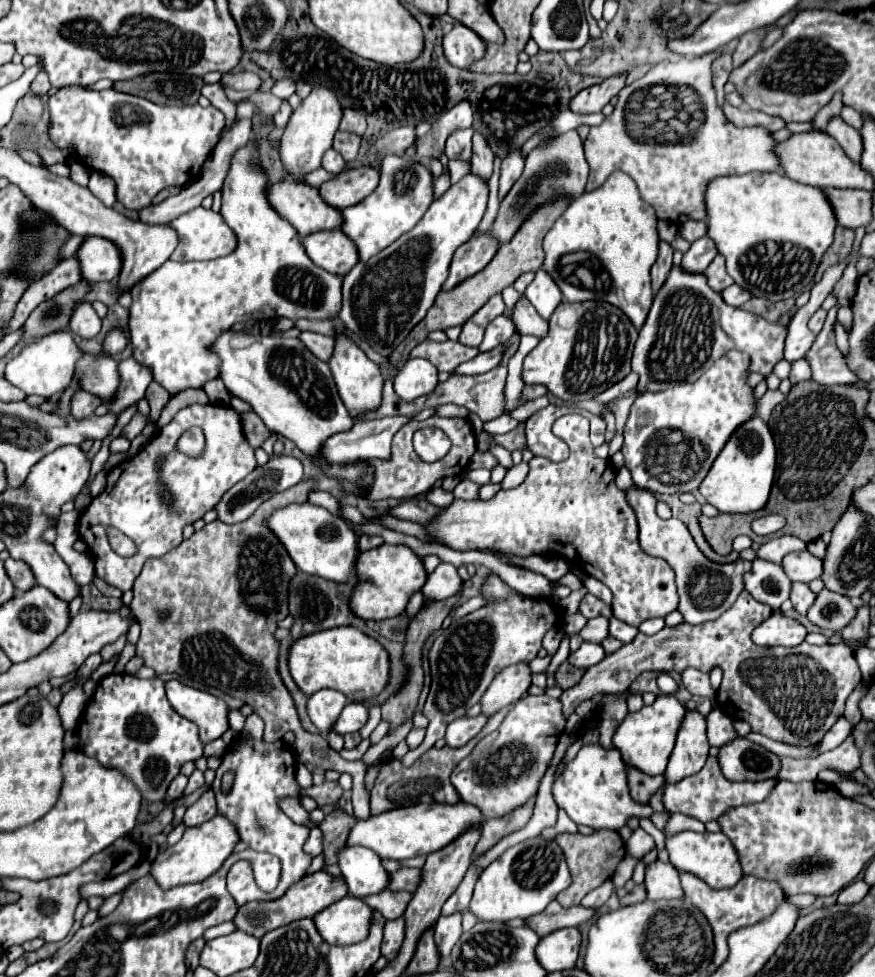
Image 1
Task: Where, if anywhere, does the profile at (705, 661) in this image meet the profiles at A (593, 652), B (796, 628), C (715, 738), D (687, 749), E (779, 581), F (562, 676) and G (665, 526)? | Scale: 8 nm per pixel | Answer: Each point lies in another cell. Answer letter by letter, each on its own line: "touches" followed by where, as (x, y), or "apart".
A: touches (596, 664)
B: touches (771, 645)
C: touches (725, 712)
D: apart
E: touches (758, 600)
F: touches (577, 683)
G: touches (718, 616)

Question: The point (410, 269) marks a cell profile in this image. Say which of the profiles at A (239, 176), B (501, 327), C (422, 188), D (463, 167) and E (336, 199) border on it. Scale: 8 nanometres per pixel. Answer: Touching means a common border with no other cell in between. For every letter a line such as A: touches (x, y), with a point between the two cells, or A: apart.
A: touches (341, 298)
B: apart
C: touches (401, 235)
D: touches (461, 178)
E: apart

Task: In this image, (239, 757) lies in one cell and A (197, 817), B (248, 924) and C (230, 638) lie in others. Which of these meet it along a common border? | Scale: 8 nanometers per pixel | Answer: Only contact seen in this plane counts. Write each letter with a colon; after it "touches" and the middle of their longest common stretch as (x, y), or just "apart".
A: touches (215, 799)
B: touches (269, 899)
C: touches (264, 729)

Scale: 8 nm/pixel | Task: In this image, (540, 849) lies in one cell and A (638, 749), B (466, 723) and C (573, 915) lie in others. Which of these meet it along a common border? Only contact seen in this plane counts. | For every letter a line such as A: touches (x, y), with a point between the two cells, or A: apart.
A: apart
B: apart
C: touches (541, 911)

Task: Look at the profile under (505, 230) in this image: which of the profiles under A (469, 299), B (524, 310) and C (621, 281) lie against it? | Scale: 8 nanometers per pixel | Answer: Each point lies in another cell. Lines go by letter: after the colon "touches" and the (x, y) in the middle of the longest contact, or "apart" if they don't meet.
A: touches (531, 215)
B: apart
C: touches (577, 197)

